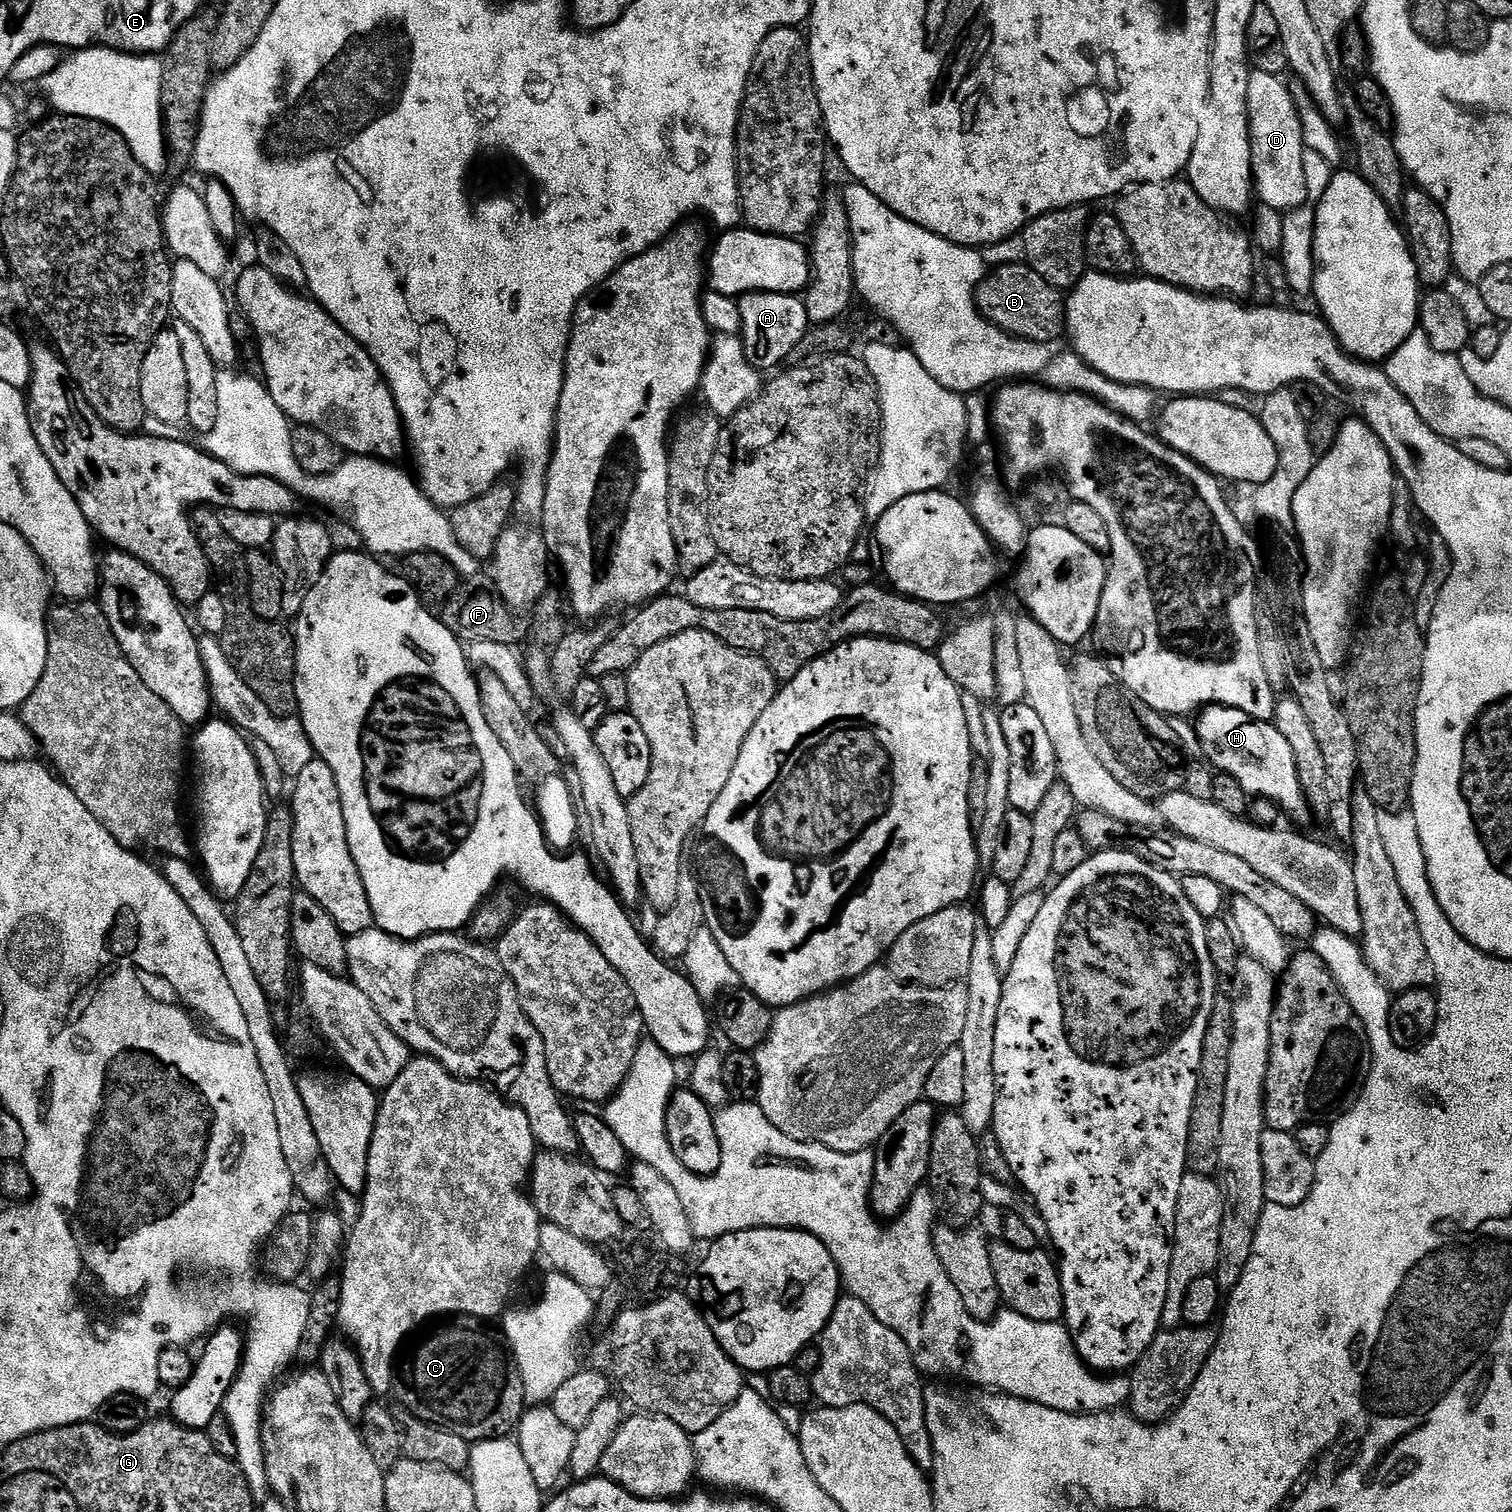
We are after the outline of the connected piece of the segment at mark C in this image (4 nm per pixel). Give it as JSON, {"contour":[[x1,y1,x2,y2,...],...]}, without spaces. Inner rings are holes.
{"contour":[[480,1322,460,1323,464,1324,444,1324,432,1333,421,1331,415,1337,416,1345,408,1353,403,1353,404,1361,402,1356,394,1368,394,1384,398,1392,400,1388,399,1403,424,1423,446,1426,447,1431,458,1434,458,1438,463,1440,499,1440,507,1437,519,1425,526,1411,524,1380,520,1377,523,1376,522,1370,517,1366,516,1357,512,1355,503,1335,495,1336]]}

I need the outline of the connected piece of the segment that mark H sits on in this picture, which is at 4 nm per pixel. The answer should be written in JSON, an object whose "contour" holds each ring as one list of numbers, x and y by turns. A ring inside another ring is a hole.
{"contour":[[1221,704,1205,707,1199,716,1196,736,1204,751,1203,759,1213,769,1229,772,1247,790,1249,797,1272,800,1298,823,1304,824,1310,820,1308,799,1300,789,1294,750,1290,750,1290,742,1278,734,1275,723,1256,720,1242,710,1223,708]]}

